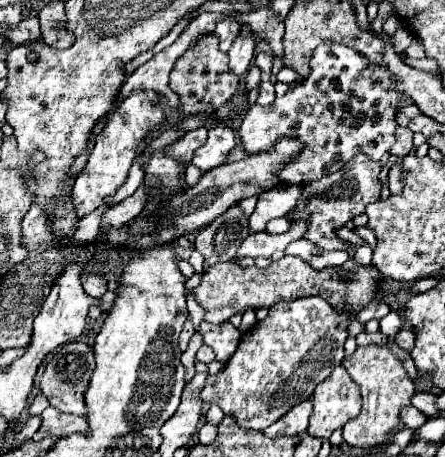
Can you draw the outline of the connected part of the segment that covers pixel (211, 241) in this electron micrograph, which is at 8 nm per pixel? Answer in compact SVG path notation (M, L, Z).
M234 204L226 210L226 214L214 218L214 222L210 222L196 234L194 246L196 250L200 250L206 262L214 266L218 262L232 260L238 242L242 242L246 234L250 234L248 216L238 204Z

